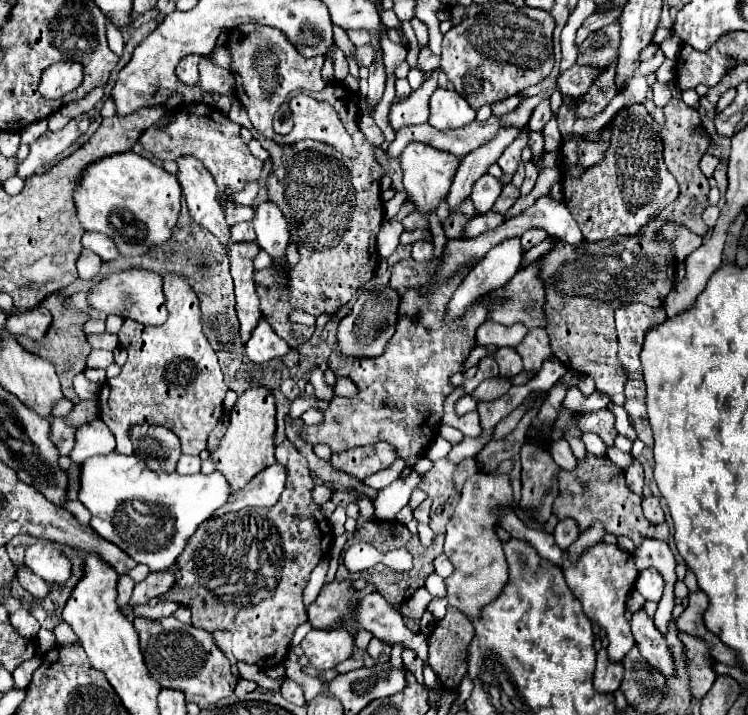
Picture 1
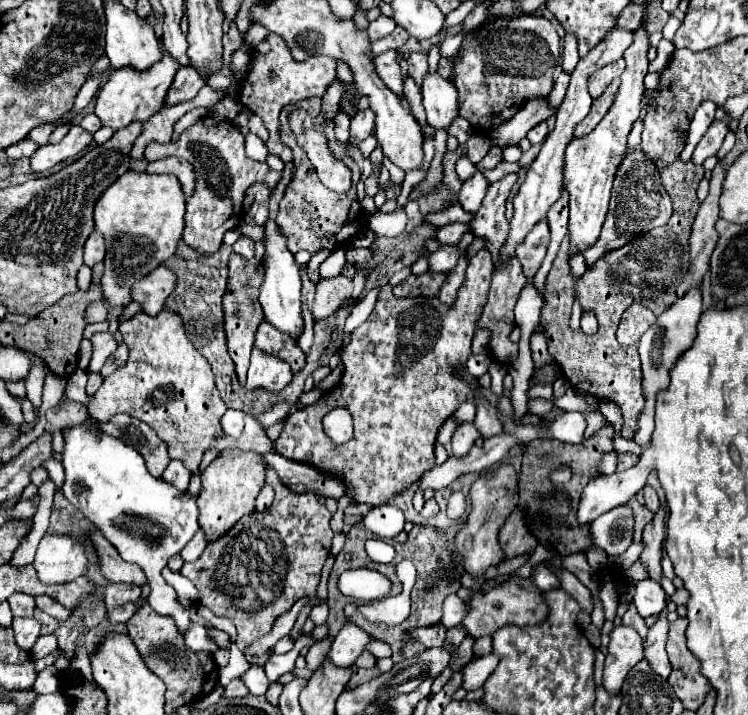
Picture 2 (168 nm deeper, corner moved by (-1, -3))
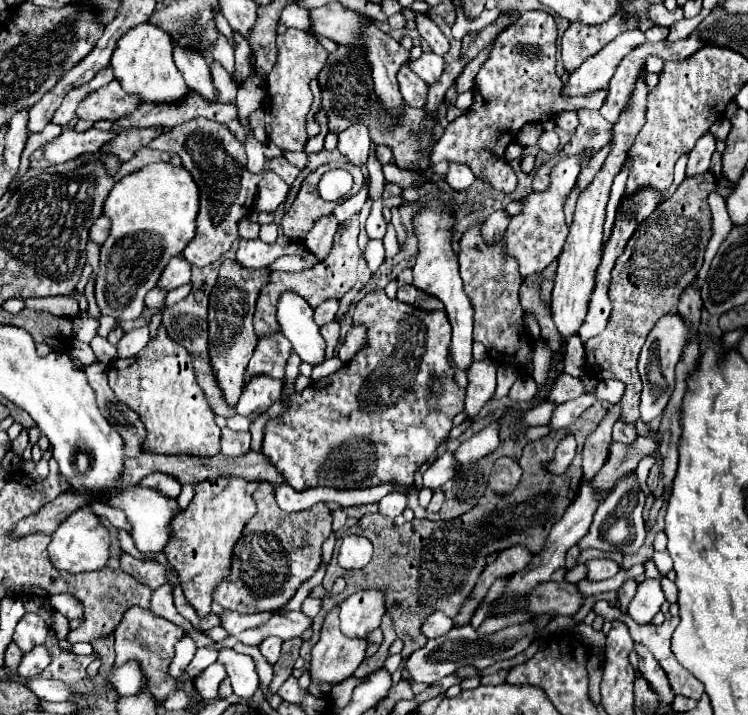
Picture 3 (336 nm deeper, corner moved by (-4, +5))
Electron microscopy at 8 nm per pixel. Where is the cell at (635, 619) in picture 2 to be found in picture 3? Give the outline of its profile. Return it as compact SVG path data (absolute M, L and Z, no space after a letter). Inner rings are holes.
M634 579L626 581L626 583L618 589L618 603L620 603L620 611L622 611L622 613L628 613L628 605L630 605L630 601L634 599L634 595L636 595L636 581L634 581Z

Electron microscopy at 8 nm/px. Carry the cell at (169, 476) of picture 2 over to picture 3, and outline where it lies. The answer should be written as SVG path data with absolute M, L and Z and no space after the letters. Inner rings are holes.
M152 473L152 475L144 477L140 483L144 483L144 487L160 487L160 491L164 491L164 495L172 495L172 497L178 497L180 487L182 487L174 475L166 475L166 473Z

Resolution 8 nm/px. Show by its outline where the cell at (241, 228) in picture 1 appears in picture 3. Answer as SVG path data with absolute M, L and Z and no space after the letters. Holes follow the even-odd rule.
M242 239L240 241L240 247L238 247L238 253L236 253L236 259L240 265L244 267L250 267L250 269L262 269L270 263L274 263L278 257L284 255L307 255L312 254L309 249L303 243L292 242L285 247L280 247L276 243L268 245L260 239Z

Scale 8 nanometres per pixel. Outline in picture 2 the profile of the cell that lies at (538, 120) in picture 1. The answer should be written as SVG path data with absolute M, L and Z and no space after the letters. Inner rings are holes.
M539 123L537 127L533 127L533 129L529 131L527 139L529 139L533 145L535 145L535 143L543 143L543 141L545 141L545 137L547 137L547 133L549 133L547 123Z

